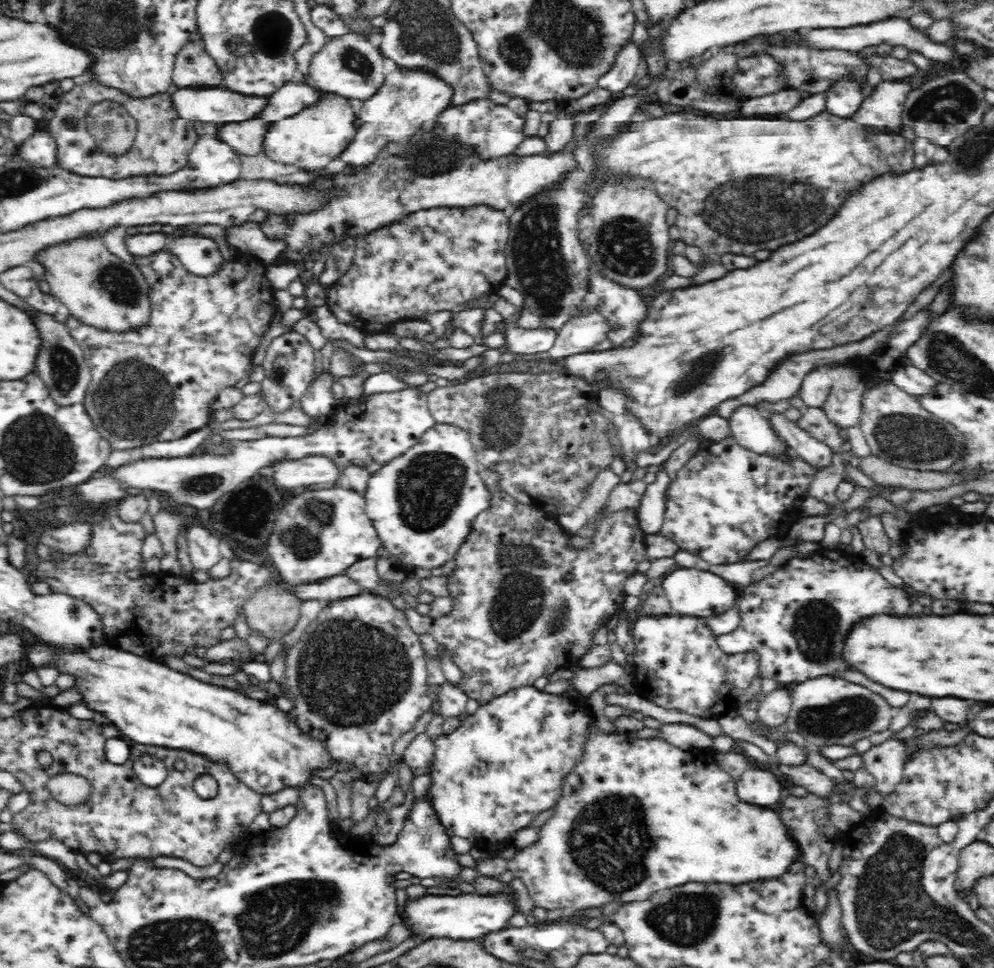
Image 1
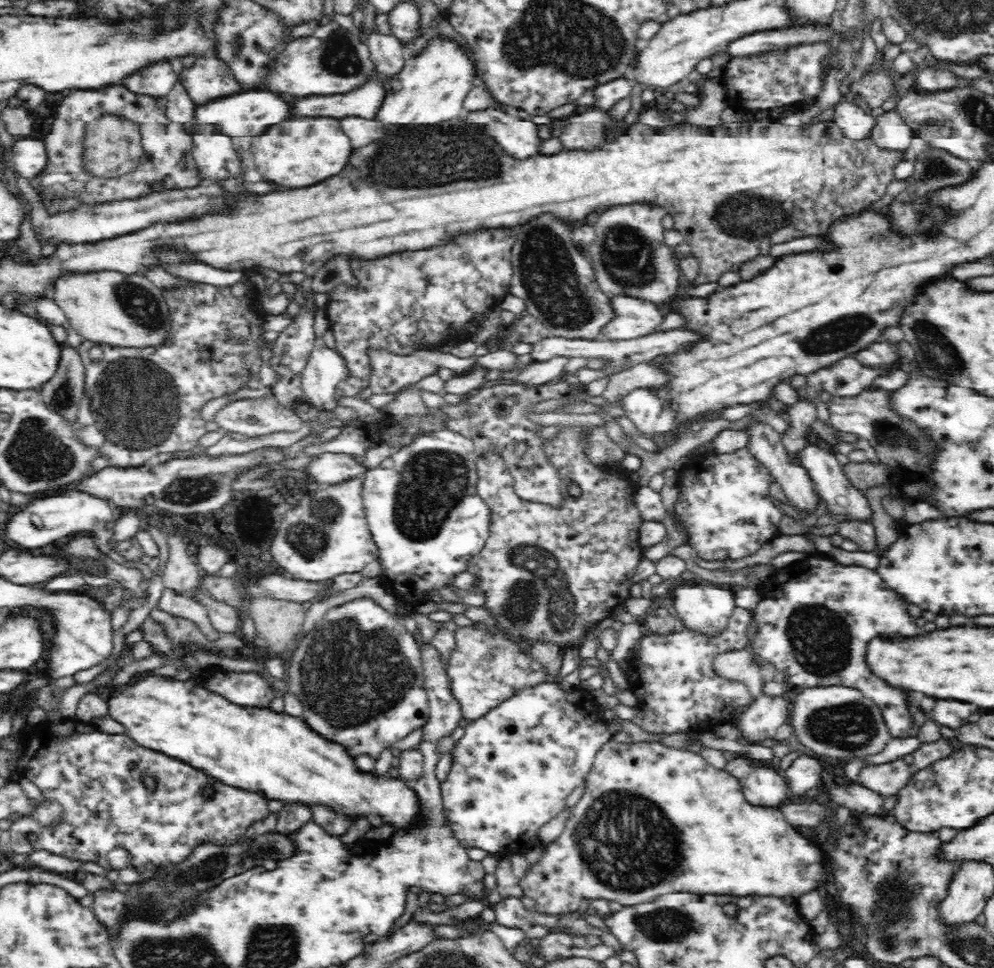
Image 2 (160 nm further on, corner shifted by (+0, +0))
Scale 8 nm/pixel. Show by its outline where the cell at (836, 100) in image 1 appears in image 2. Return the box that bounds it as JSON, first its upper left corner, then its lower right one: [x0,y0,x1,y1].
[834,96,874,139]

